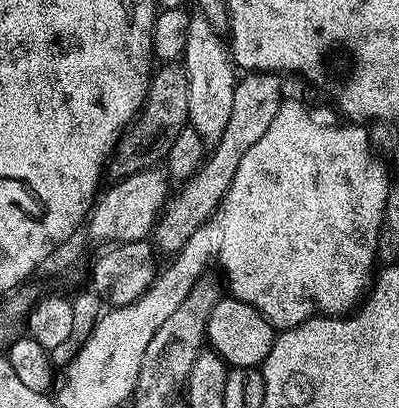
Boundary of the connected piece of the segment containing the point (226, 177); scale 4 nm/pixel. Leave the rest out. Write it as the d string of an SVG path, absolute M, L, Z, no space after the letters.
M256 71L243 74L235 82L232 113L228 117L228 125L224 125L220 141L213 144L212 150L203 158L202 166L179 186L182 188L165 200L164 210L154 222L153 246L157 250L159 247L166 257L173 257L180 249L184 249L188 237L192 237L192 233L204 226L206 220L217 211L226 196L226 190L232 185L232 177L236 177L236 169L240 169L244 153L248 153L248 149L252 149L252 145L264 137L268 125L272 125L272 117L276 117L284 102L282 83L278 79L281 78L277 74Z

